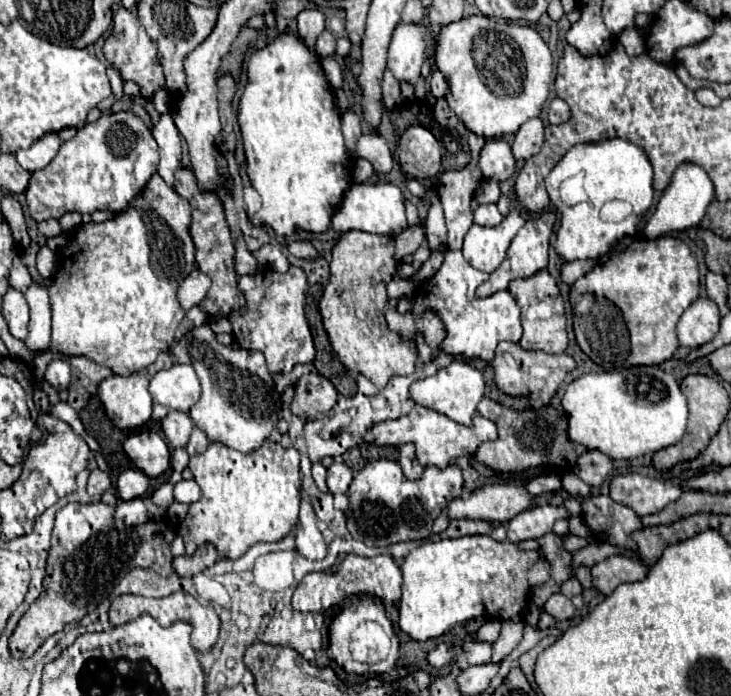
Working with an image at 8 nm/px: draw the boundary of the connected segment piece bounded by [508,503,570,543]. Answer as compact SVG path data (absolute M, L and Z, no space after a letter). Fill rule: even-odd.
M548 503L534 505L522 513L518 513L508 523L508 541L518 543L524 539L538 539L552 531L554 521L558 519L570 519L568 511L564 507L554 507Z

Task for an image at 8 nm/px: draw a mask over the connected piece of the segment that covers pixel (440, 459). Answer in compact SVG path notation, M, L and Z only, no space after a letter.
M414 405L414 409L404 415L398 417L394 421L382 421L378 425L372 427L372 435L374 435L374 443L376 445L394 445L400 447L404 443L414 443L416 445L416 457L420 461L422 467L426 465L436 465L438 469L448 467L448 463L452 463L454 459L462 457L462 455L474 455L476 449L486 443L486 441L496 441L498 439L498 427L482 417L482 415L474 415L474 425L472 427L464 427L452 419L448 419L446 415L422 407L422 405Z

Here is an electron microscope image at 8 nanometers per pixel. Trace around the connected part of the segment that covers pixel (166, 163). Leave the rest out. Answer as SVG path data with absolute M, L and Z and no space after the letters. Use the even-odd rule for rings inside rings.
M170 113L160 115L160 121L154 125L152 135L160 147L158 173L168 185L172 185L174 171L182 167L182 145L180 145L180 135L178 135L178 129L176 129Z

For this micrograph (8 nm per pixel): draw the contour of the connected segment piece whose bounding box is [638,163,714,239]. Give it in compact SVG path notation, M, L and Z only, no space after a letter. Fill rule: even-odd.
M692 163L680 165L676 169L670 185L666 187L664 195L660 197L654 215L648 219L648 223L638 233L642 237L656 239L656 237L660 237L664 233L672 233L672 231L682 231L682 229L688 229L688 227L696 227L700 223L700 219L704 217L706 207L712 201L712 195L714 195L714 185L710 183L710 179L704 173L704 169L700 169L698 165L692 165Z

